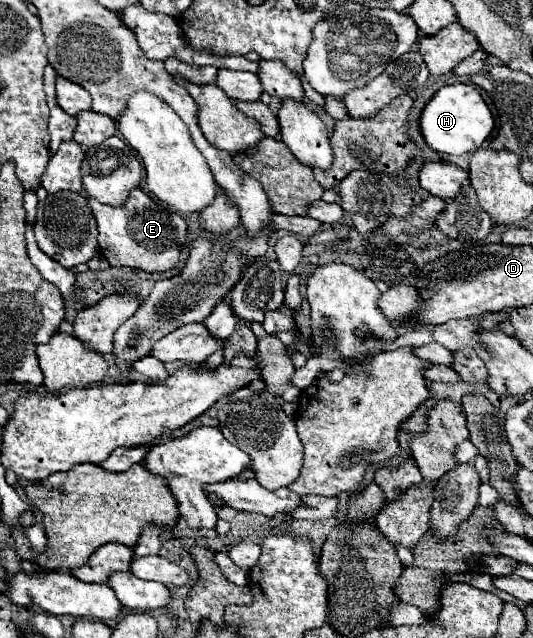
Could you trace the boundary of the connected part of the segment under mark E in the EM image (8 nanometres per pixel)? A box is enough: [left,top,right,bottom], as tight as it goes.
[89,188,187,272]

